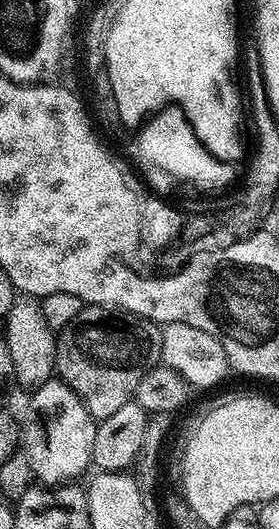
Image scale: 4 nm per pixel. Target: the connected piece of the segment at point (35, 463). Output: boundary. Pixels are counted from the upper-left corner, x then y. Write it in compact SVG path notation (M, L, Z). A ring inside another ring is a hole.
M59 377L47 379L35 388L28 399L28 412L22 415L22 450L29 455L32 474L44 485L68 485L92 467L92 450L97 420L86 409L84 400L79 399Z

